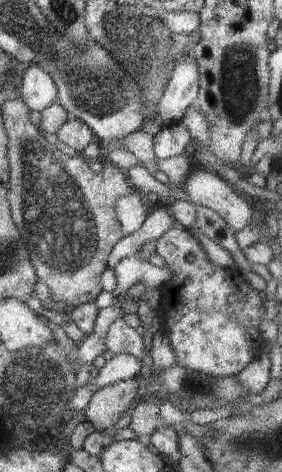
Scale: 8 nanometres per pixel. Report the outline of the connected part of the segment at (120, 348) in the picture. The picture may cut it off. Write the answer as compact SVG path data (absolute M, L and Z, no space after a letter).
M123 316L119 317L110 327L104 340L107 348L116 355L125 353L133 355L140 361L146 355L146 347L136 329L125 323Z

